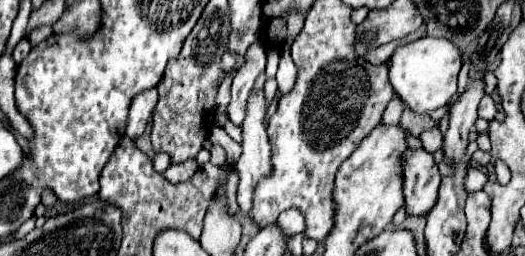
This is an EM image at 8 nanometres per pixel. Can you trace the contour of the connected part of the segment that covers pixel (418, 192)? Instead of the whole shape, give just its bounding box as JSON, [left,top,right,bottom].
[404,150,442,216]

